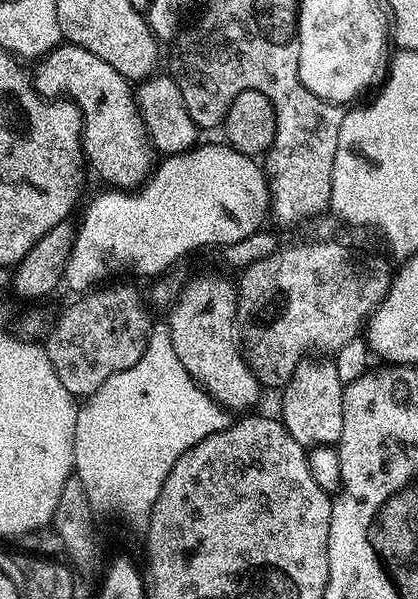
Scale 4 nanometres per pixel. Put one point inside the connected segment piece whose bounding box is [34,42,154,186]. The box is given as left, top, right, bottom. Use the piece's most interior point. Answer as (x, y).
(116, 145)

